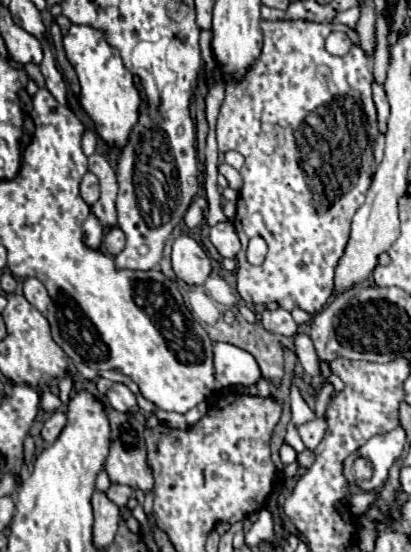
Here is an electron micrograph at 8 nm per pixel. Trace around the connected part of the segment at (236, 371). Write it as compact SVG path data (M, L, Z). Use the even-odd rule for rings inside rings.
M216 343L214 345L214 369L216 369L216 379L224 387L250 387L256 385L262 379L260 367L256 359L230 343Z

